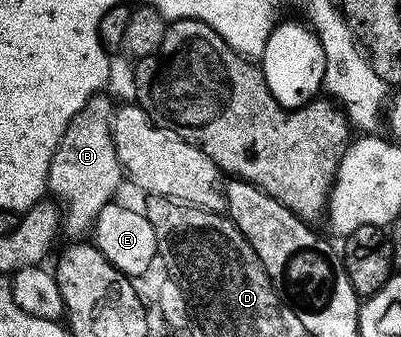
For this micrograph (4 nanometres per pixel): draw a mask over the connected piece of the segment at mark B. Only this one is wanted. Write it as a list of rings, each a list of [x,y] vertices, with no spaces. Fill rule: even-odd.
[[[96,93],[80,111],[69,121],[57,149],[53,153],[53,161],[49,165],[47,191],[55,194],[61,208],[61,231],[71,241],[92,230],[97,213],[106,203],[116,198],[115,190],[119,182],[124,182],[123,167],[113,145],[111,136],[111,116],[113,102],[107,93]]]

